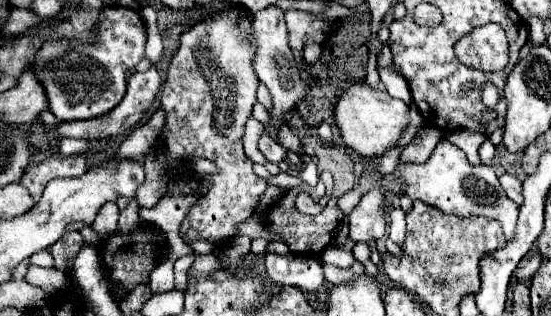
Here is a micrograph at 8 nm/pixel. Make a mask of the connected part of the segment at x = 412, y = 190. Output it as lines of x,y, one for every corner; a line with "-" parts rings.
442,138
436,144
432,156
424,164
398,162
398,174
404,182
404,194
412,202
420,200
428,206
442,210
444,214
456,214
456,216
482,214
482,216
494,218
502,224
506,240
516,238
514,230
516,230
516,220
518,220
518,206
506,196
494,170
488,164
472,166
466,154
460,148
456,148
448,138

